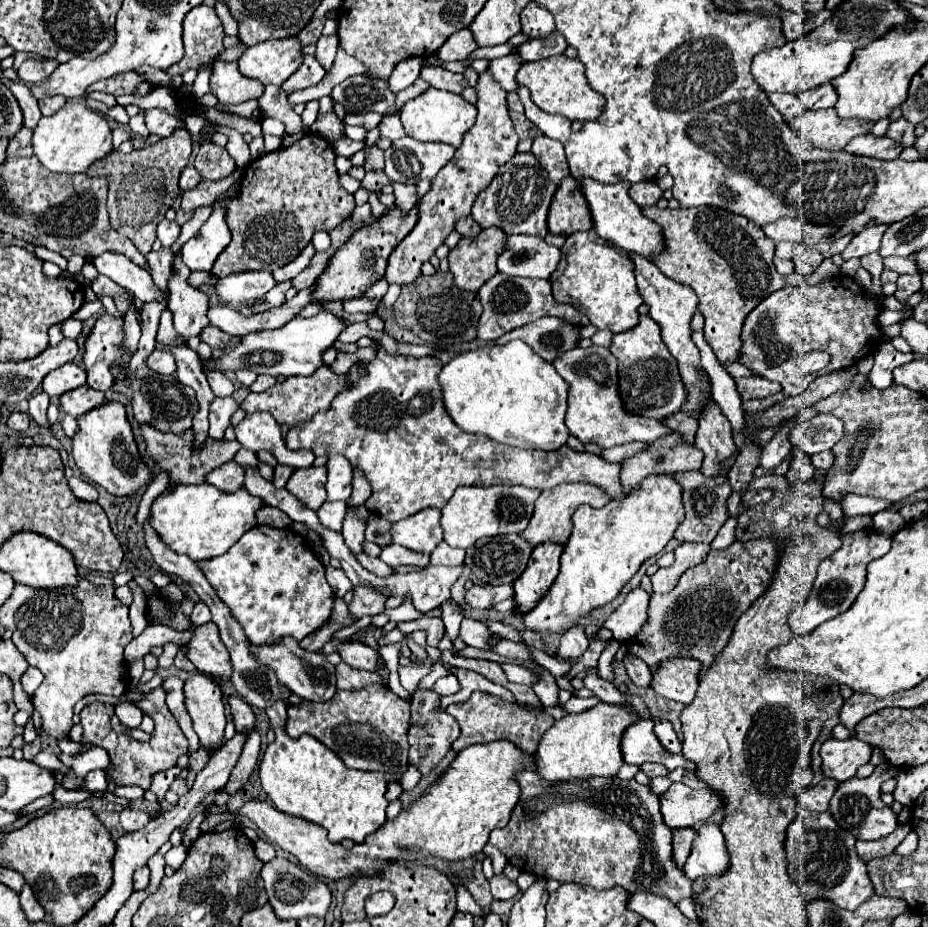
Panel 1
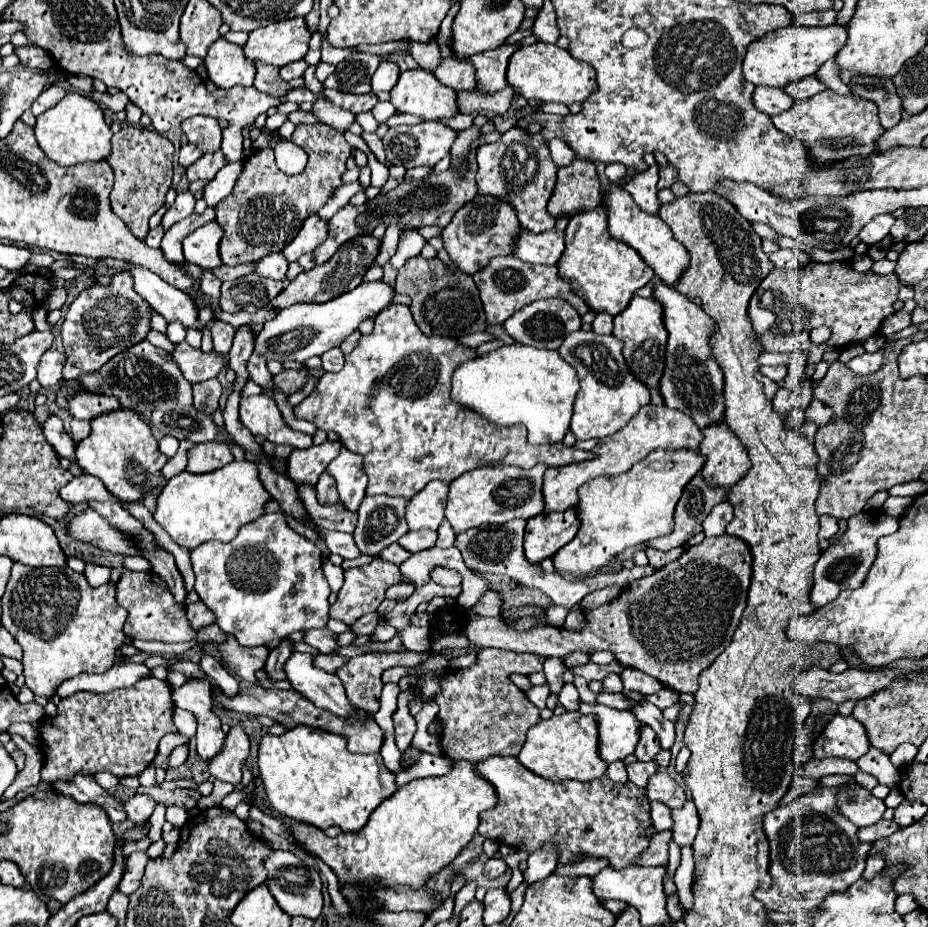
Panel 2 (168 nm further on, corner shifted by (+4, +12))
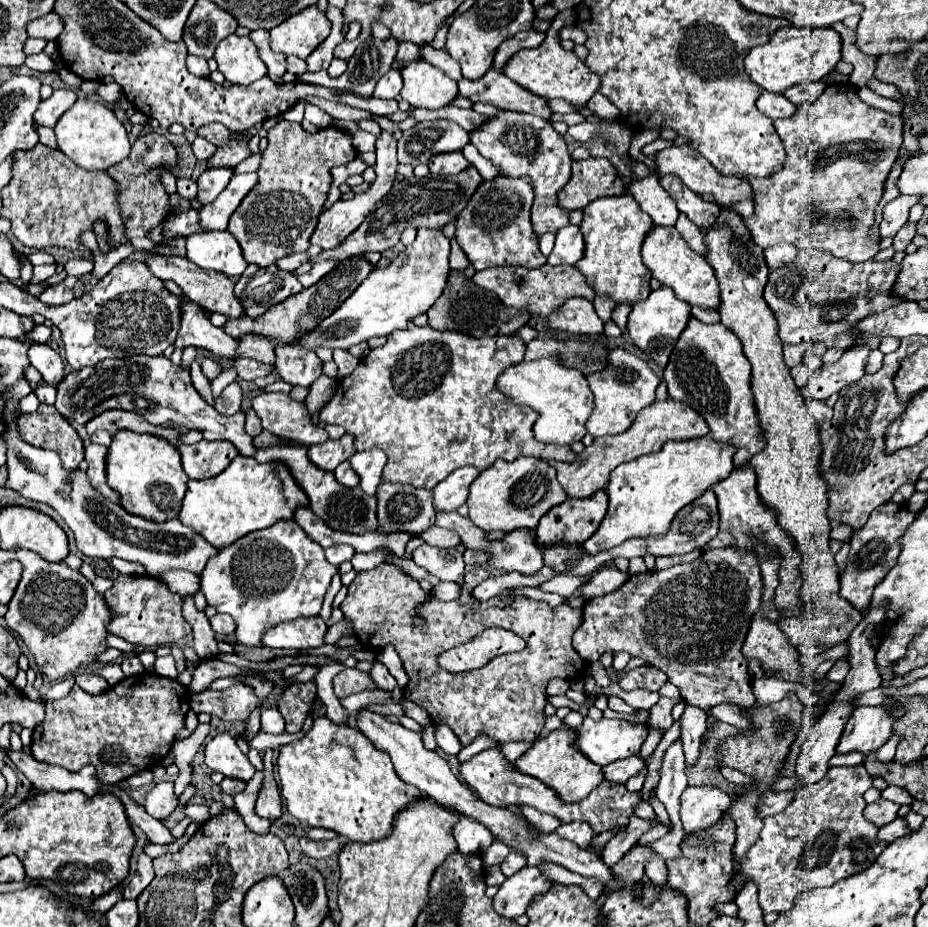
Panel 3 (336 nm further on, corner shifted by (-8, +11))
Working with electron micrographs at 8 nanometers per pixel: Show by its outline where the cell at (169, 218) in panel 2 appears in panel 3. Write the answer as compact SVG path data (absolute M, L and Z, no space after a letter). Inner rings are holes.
M219 167L219 169L207 169L201 173L201 177L197 179L197 185L199 185L199 203L201 205L207 205L211 203L229 183L233 175L233 169L225 169L225 167Z

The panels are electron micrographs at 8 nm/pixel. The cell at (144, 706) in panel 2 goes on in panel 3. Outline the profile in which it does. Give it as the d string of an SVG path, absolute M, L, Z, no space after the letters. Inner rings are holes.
M141 673L133 677L125 677L115 687L99 695L91 695L83 691L79 685L71 689L71 693L59 701L47 701L47 711L43 725L35 727L33 731L33 745L31 755L37 761L59 765L69 771L79 771L83 765L91 763L97 767L97 775L101 783L117 785L127 777L145 771L149 767L159 765L171 751L177 733L185 727L185 713L189 707L189 691L175 679L167 679L155 673Z

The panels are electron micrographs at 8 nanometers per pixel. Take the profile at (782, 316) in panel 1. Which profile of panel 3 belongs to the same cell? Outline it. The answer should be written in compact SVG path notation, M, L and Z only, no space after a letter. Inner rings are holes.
M815 257L799 259L791 265L771 271L765 285L765 301L775 313L779 323L779 337L787 345L799 345L805 341L825 343L841 351L855 345L855 325L871 313L881 313L891 305L899 305L903 297L893 295L899 265L893 261L865 261L849 263L835 257L821 261Z

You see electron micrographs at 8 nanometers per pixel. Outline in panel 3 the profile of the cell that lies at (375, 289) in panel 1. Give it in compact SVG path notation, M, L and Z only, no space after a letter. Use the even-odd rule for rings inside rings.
M461 151L443 153L441 157L433 157L433 159L429 161L429 169L431 169L431 173L435 173L435 175L443 175L443 173L455 175L455 173L467 169L467 167L469 167L469 161L461 155Z

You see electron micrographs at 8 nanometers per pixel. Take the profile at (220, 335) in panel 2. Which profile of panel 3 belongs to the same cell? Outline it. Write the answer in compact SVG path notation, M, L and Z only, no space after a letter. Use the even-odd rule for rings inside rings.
M255 333L247 335L247 337L239 337L239 353L237 357L249 357L249 359L257 359L261 363L275 363L275 343L259 337Z

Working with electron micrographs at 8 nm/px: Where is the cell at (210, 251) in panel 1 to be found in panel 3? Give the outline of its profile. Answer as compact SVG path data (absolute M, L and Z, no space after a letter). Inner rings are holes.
M207 231L187 237L187 259L199 267L215 269L227 277L239 277L247 261L229 231Z

